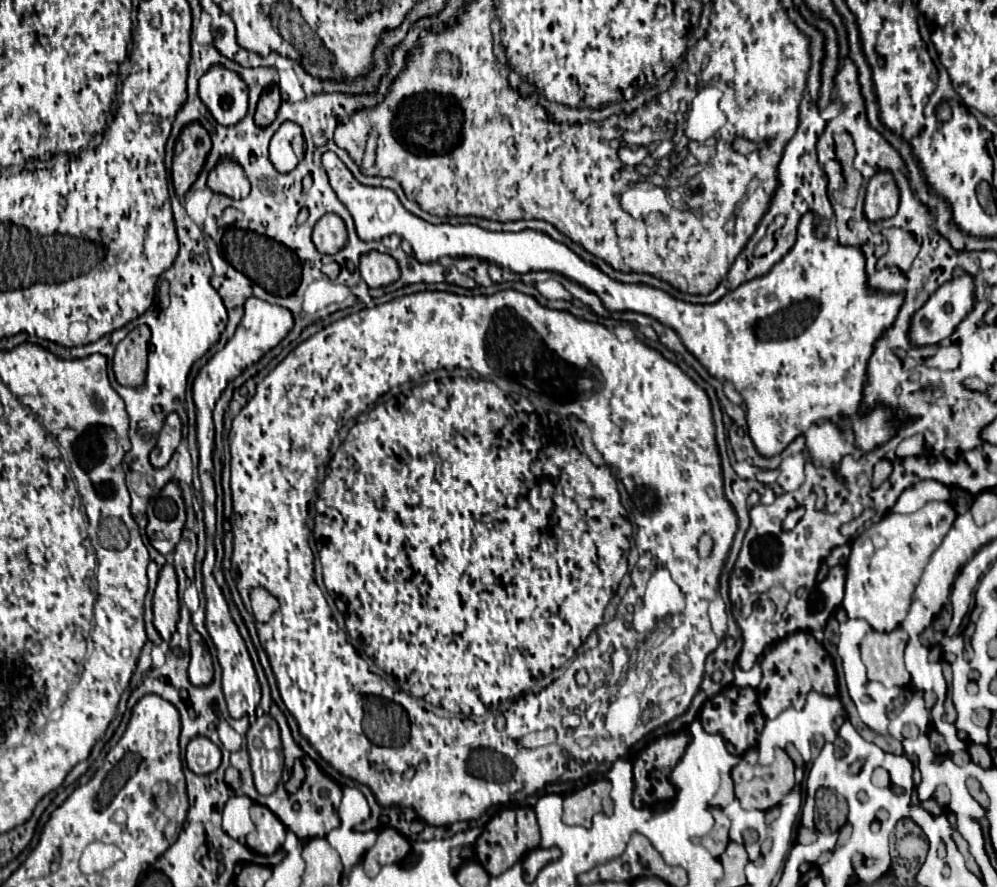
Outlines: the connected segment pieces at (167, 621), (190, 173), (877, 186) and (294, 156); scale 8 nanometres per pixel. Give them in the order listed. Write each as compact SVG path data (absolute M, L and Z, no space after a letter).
M166 563L160 571L158 585L154 591L154 625L162 639L170 639L178 623L178 579L172 563Z
M192 123L192 125L184 127L184 131L180 133L180 141L182 141L184 149L182 149L182 153L178 153L174 157L172 183L174 183L176 195L184 197L186 191L198 179L198 175L210 155L212 141L210 141L208 131L200 123Z
M880 171L880 175L874 175L868 181L864 215L868 221L890 219L898 211L898 201L900 201L900 195L892 175L888 175L888 171Z
M286 121L282 127L274 133L270 141L270 161L280 173L290 173L303 159L305 152L305 140L302 129Z

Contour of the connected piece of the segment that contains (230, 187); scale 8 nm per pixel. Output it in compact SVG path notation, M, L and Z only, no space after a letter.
M220 161L208 175L208 189L212 193L220 193L238 201L248 197L250 183L238 163Z

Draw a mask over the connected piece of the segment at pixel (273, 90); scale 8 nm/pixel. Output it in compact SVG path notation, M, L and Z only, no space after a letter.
M272 85L262 93L262 97L258 101L256 125L258 127L268 127L276 119L278 109L280 109L280 89L276 85Z

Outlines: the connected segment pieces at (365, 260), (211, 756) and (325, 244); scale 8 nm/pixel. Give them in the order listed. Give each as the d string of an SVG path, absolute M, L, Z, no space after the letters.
M370 251L360 259L360 275L368 287L384 287L400 277L398 263L386 253Z
M194 737L186 747L186 765L194 773L212 773L220 767L220 747L214 745L208 737Z
M326 213L314 227L314 233L312 233L312 241L316 245L316 249L320 253L326 253L326 255L334 255L338 253L344 245L346 245L346 227L344 227L344 221L334 215L334 213Z

